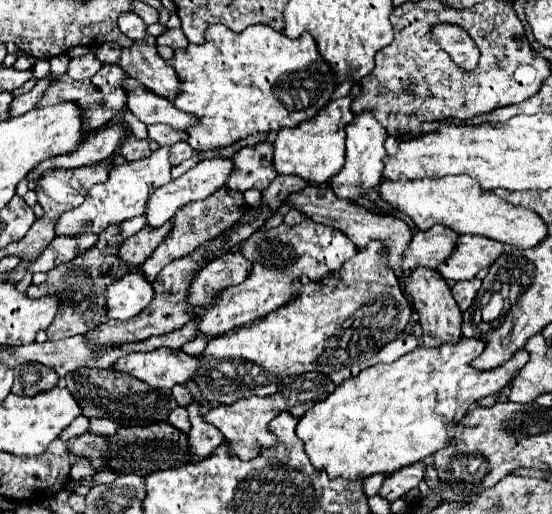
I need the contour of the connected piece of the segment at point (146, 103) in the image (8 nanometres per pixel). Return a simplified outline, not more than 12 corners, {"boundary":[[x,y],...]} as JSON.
{"boundary":[[133,78],[127,106],[147,126],[187,130],[197,116],[177,110]]}

